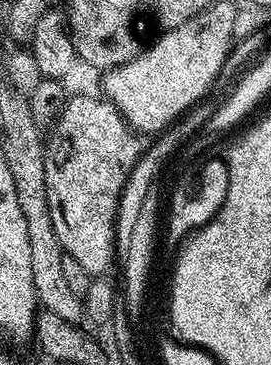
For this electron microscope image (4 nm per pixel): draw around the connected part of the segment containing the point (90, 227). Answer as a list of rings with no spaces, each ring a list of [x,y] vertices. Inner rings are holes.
[[[81,93],[78,97],[70,96],[66,100],[65,106],[61,109],[61,114],[51,126],[51,132],[47,137],[47,156],[45,159],[45,170],[47,171],[47,187],[49,188],[49,206],[51,207],[51,223],[55,223],[55,235],[59,239],[61,248],[65,250],[68,257],[75,259],[83,271],[91,275],[101,275],[106,272],[105,269],[115,258],[115,246],[117,243],[117,208],[121,202],[121,193],[129,181],[131,171],[136,167],[137,161],[141,158],[143,152],[142,138],[134,130],[130,129],[125,121],[125,116],[117,110],[104,96],[92,97],[89,93]]]

